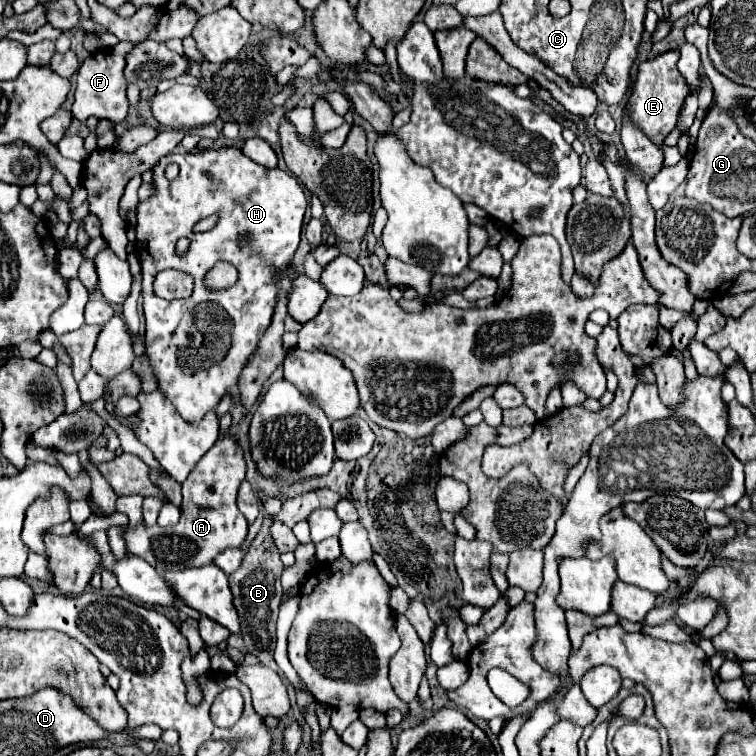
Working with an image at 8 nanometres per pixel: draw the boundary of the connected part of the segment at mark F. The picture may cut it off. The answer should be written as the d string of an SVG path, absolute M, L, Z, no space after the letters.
M118 43L110 49L100 49L92 53L88 59L84 59L82 67L76 73L76 93L74 93L74 105L72 113L78 121L86 121L90 115L106 117L112 121L124 121L128 115L128 99L126 99L126 85L122 79L122 67L124 57L132 49L130 43Z

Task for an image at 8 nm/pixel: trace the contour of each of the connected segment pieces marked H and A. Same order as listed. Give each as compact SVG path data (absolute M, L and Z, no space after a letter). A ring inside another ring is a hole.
M222 147L222 149L202 149L190 151L184 155L166 155L154 167L154 179L158 193L154 199L138 205L138 223L136 223L136 247L138 259L142 265L142 297L144 297L144 317L146 317L146 355L152 367L152 373L158 381L158 391L164 393L176 411L186 423L198 423L202 417L212 411L224 395L238 383L238 375L246 367L250 355L256 351L258 341L264 331L270 327L278 277L288 269L292 257L300 243L300 229L306 211L306 197L300 183L282 169L268 169L252 159L248 159L242 149ZM178 163L180 175L174 181L168 181L164 175L166 165ZM212 213L218 213L218 223L206 233L192 233L192 227ZM180 237L188 237L190 249L184 257L178 257L174 245ZM218 261L232 263L238 269L238 281L226 291L208 291L202 283L208 269ZM164 269L180 269L194 277L194 293L188 299L160 299L156 297L152 283L156 275Z
M226 435L210 447L202 459L194 465L188 479L182 483L182 515L174 527L126 527L126 549L146 559L158 571L174 571L188 567L212 565L214 557L226 549L240 549L246 541L248 523L236 507L238 483L244 481L246 463L242 449L236 441Z

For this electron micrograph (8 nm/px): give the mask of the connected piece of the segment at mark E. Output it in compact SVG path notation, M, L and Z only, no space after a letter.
M668 51L652 61L644 61L638 67L638 77L632 87L632 95L626 105L626 115L628 119L646 135L650 141L658 147L662 147L664 139L672 133L676 127L676 119L680 113L680 107L688 95L686 81L682 79L676 63L678 63L678 51Z

